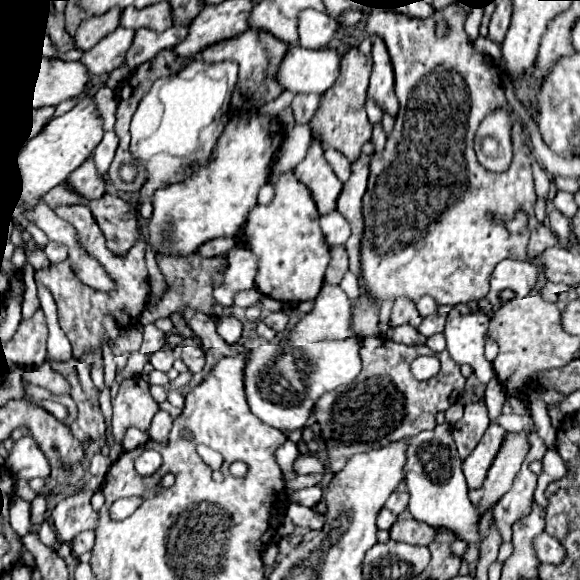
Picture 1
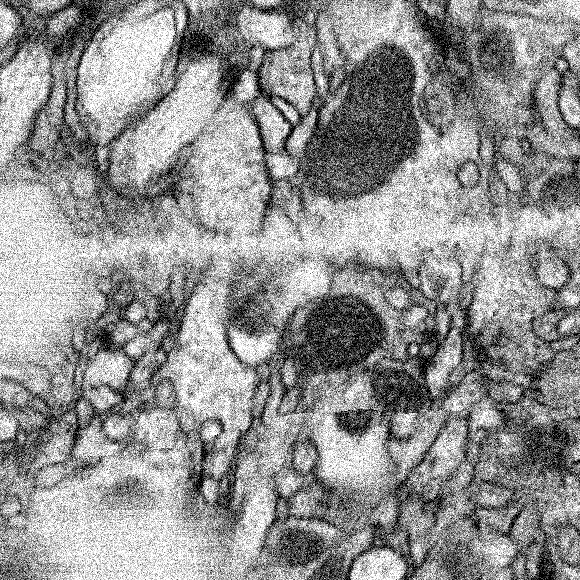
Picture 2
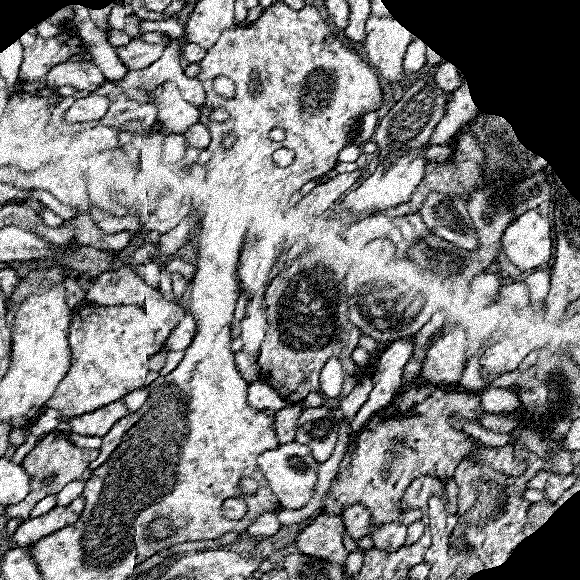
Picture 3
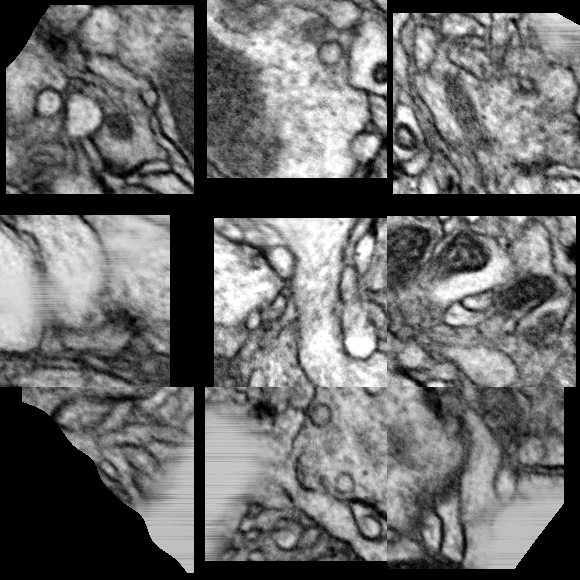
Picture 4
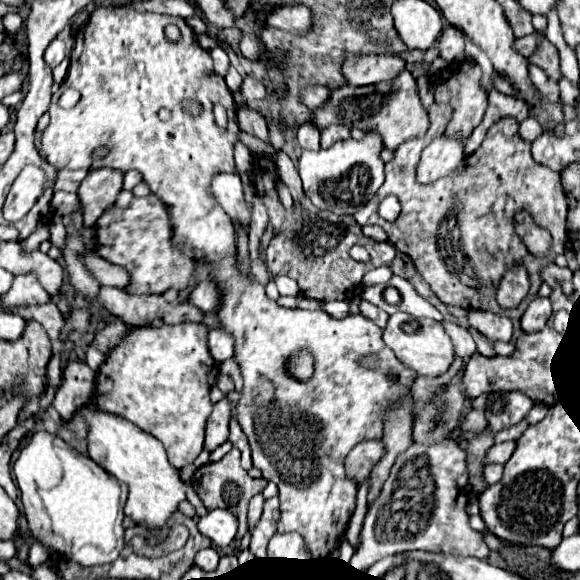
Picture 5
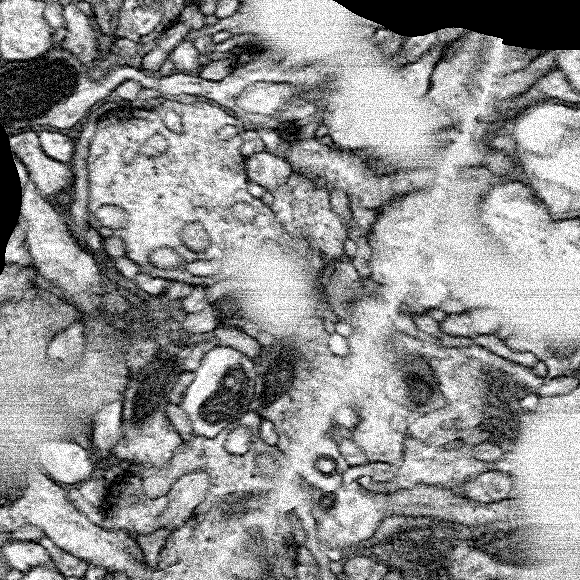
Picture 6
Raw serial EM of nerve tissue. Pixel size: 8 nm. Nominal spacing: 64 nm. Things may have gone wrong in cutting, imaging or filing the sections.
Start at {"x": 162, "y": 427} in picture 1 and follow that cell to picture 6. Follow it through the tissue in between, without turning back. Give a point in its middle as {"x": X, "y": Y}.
{"x": 269, "y": 171}

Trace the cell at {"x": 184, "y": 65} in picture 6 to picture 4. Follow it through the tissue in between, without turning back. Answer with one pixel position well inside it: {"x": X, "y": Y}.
{"x": 289, "y": 540}

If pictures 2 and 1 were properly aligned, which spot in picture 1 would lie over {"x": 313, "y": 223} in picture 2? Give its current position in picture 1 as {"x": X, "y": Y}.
{"x": 359, "y": 288}

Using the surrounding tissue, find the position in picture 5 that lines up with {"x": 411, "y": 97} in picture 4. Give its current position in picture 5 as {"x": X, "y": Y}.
{"x": 435, "y": 307}

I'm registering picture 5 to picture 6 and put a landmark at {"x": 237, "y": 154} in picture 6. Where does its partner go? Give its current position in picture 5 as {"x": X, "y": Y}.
{"x": 90, "y": 162}

